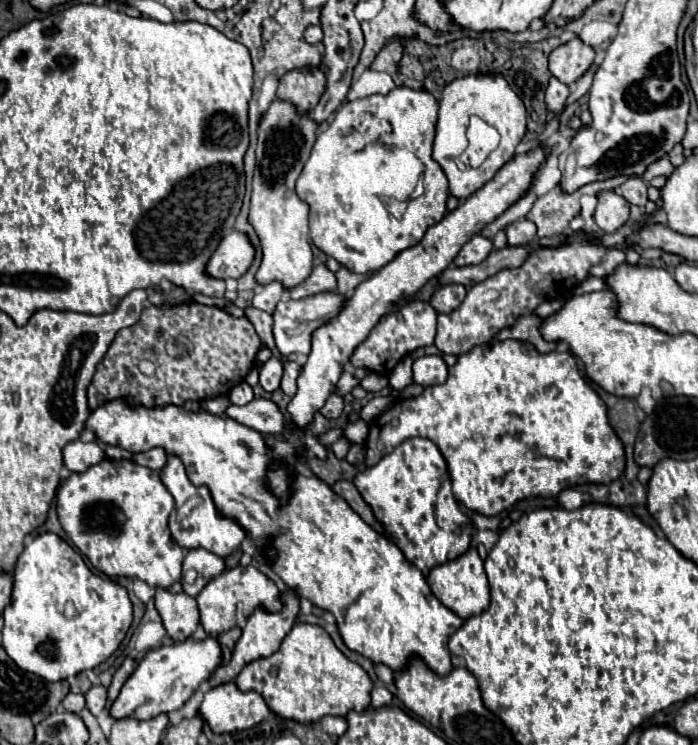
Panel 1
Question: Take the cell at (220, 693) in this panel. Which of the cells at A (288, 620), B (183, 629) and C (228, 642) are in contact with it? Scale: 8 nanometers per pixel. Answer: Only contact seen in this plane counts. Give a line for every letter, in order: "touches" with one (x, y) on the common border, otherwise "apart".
A: touches (223, 682)
B: apart
C: apart

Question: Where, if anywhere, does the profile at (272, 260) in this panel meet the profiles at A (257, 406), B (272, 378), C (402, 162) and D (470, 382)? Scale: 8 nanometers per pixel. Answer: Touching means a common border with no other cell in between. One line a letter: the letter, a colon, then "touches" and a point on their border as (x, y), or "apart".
A: apart
B: apart
C: touches (297, 193)
D: apart

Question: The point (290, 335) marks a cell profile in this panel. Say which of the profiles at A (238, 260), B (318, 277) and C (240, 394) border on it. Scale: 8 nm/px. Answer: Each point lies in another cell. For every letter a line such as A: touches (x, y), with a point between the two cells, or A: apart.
A: apart
B: touches (309, 295)
C: apart

